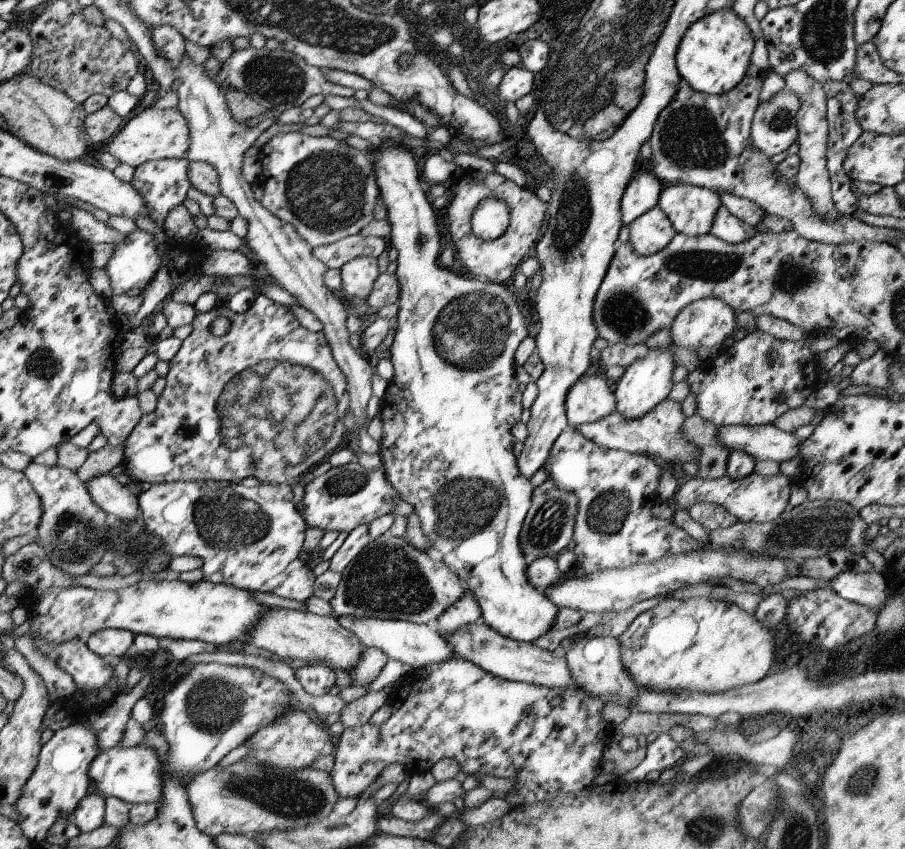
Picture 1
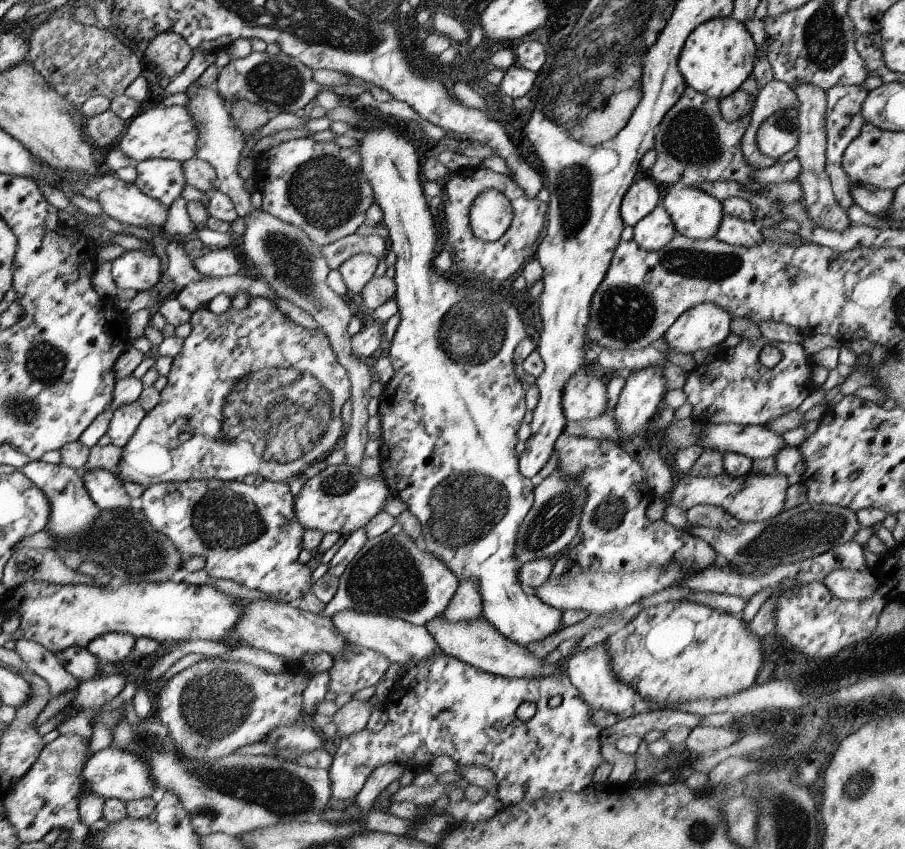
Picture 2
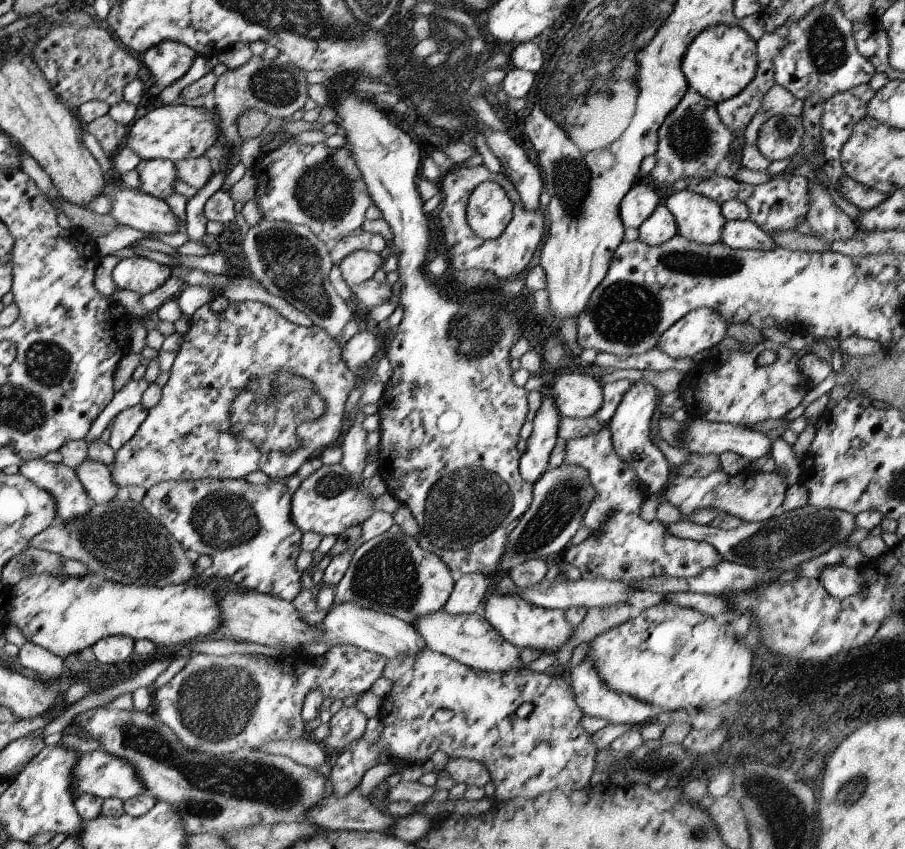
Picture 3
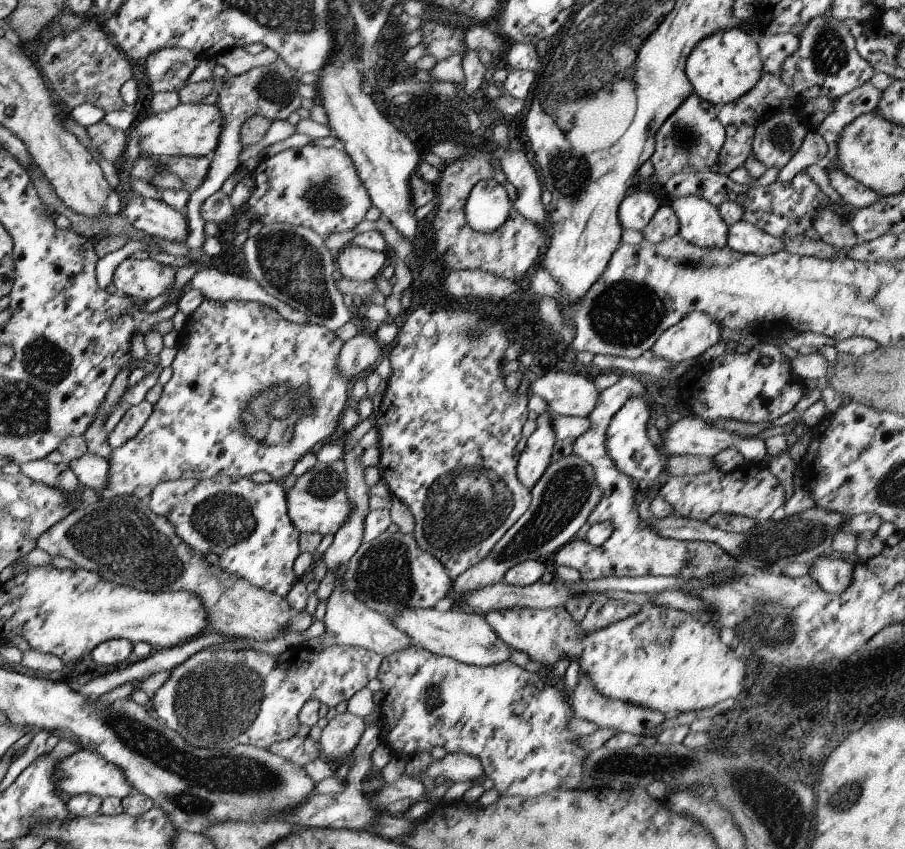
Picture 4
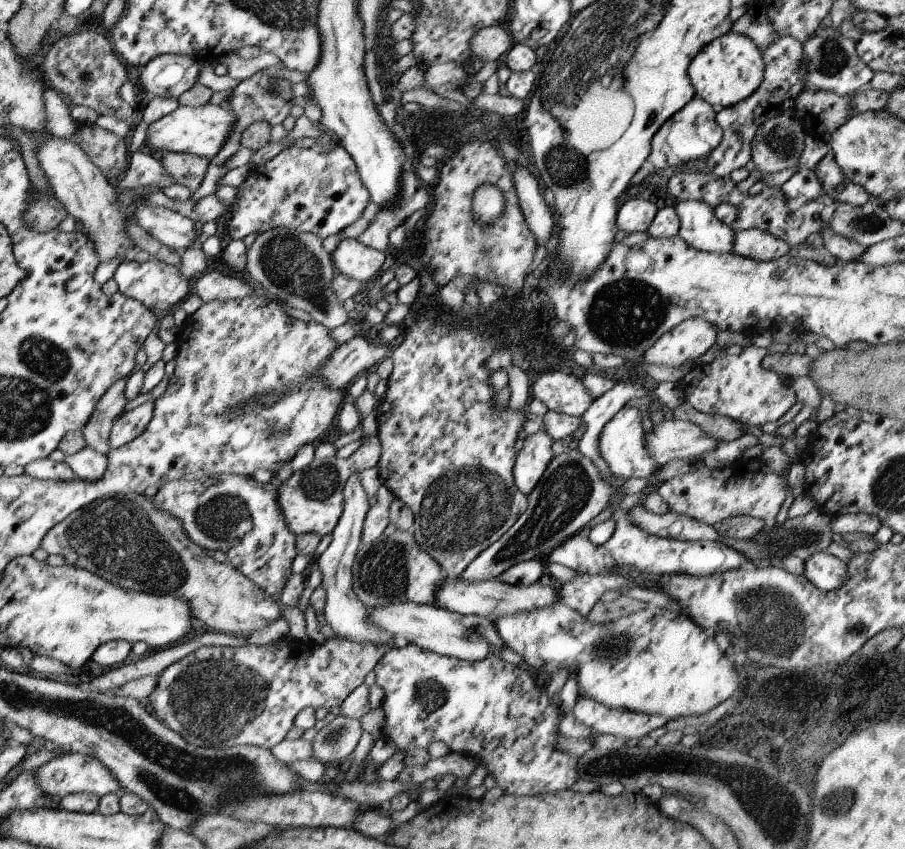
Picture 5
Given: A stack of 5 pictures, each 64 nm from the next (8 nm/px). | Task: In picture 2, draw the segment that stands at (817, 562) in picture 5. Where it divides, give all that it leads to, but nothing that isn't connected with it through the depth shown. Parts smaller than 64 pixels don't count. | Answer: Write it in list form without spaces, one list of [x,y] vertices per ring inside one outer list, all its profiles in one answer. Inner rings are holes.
[[[867,568],[865,572],[859,570],[833,570],[825,576],[823,584],[831,590],[831,594],[839,600],[855,600],[863,602],[869,600],[877,592],[877,578]]]

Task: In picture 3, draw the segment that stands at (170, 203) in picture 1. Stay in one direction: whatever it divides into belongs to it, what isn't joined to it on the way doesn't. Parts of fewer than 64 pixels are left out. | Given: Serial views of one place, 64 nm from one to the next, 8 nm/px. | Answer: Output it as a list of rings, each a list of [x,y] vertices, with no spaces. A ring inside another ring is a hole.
[[[141,160],[135,168],[141,180],[141,192],[147,196],[155,196],[159,200],[167,200],[175,194],[177,168],[171,160]]]

